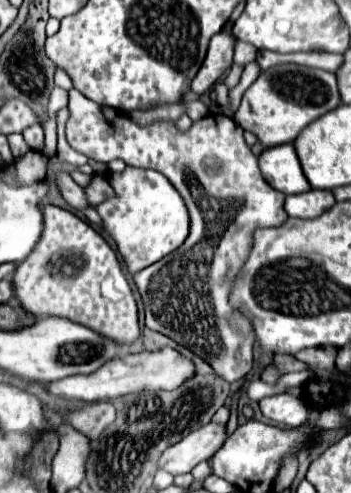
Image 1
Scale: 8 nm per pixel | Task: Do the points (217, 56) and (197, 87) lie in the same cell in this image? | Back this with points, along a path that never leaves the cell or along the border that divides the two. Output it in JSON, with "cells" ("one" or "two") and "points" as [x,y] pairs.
{"cells":"one","points":[[206,73]]}

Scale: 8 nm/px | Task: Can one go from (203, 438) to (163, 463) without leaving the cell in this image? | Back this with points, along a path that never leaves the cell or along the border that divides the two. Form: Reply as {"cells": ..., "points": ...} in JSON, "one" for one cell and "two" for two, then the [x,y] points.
{"cells":"one","points":[[162,461]]}

